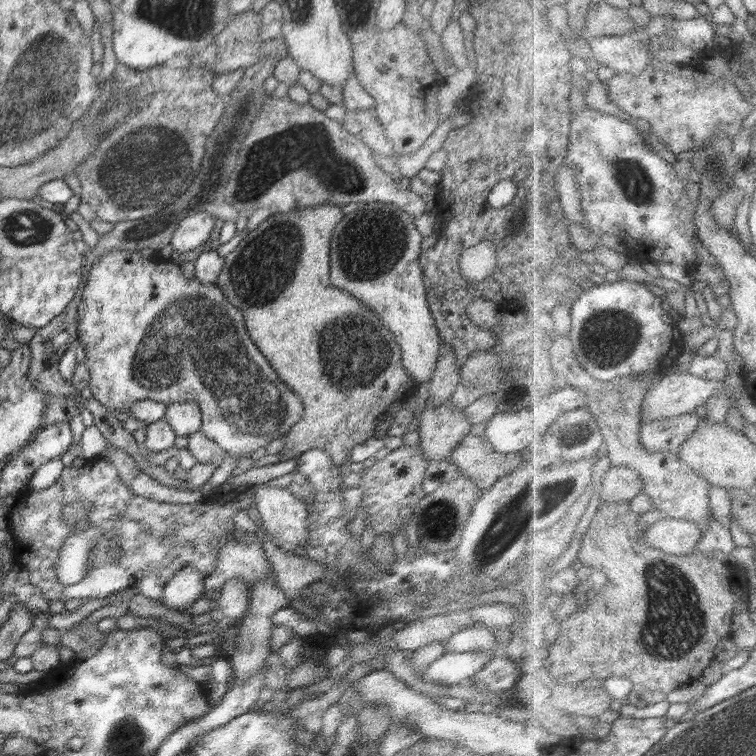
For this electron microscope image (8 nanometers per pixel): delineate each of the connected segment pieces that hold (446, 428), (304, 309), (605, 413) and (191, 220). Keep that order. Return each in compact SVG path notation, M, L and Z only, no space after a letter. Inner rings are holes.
M450 400L442 407L434 408L425 406L420 418L418 419L418 432L420 435L420 447L423 455L428 460L446 460L449 459L449 455L452 453L452 449L458 445L458 442L464 439L464 436L468 435L472 423L468 420L468 417L464 415L464 411L458 406L450 406Z
M327 203L299 209L290 213L272 213L258 228L252 230L233 252L230 252L226 256L223 260L222 272L218 280L216 280L216 284L223 290L228 302L242 312L246 322L245 328L256 347L260 349L260 352L266 357L270 365L272 365L272 368L277 372L282 382L286 386L290 386L290 390L294 390L298 394L298 398L302 400L304 415L302 415L300 422L290 427L290 430L284 435L285 445L280 453L282 461L298 458L306 450L310 450L311 448L319 448L332 456L334 464L340 467L351 458L352 448L356 444L366 442L368 438L374 437L376 420L385 416L387 413L386 408L393 402L405 401L417 388L415 382L412 381L412 377L408 375L408 371L402 365L402 349L396 342L394 334L386 326L382 325L377 315L374 315L371 309L362 304L356 296L352 296L346 290L332 286L330 282L330 239L336 225L343 220L342 207L333 203Z
M574 370L574 376L569 378L569 384L584 389L590 393L590 402L588 407L594 411L594 417L599 420L598 425L602 429L602 434L606 439L606 451L608 457L614 466L630 467L634 468L638 474L640 474L642 480L646 482L646 488L644 493L649 495L655 508L652 510L662 511L666 513L668 517L688 519L692 522L698 522L702 528L702 532L706 533L710 530L710 522L713 520L712 516L712 498L710 498L710 492L715 486L708 482L708 479L698 473L694 467L692 467L686 460L683 460L677 451L671 452L652 452L646 449L646 445L642 443L642 430L643 430L643 418L642 418L642 406L646 400L648 392L650 392L650 386L646 386L644 382L640 382L639 375L631 375L619 378L616 381L601 381L597 379L586 370Z
M189 212L178 222L171 235L172 248L182 257L190 257L200 251L210 237L215 218L207 212Z

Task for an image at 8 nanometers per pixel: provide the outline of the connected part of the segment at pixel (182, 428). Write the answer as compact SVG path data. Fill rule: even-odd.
M174 402L166 404L164 420L178 436L189 437L201 430L202 412L196 402Z

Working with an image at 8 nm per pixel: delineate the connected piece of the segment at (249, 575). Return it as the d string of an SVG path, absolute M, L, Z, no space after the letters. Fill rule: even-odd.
M234 530L226 537L226 545L218 551L216 570L205 577L205 592L218 590L228 580L236 577L250 585L273 577L273 567L264 554L260 538L256 533Z

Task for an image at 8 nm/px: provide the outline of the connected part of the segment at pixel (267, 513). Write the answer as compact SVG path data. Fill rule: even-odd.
M266 483L249 486L251 490L254 490L253 506L258 509L258 514L263 520L263 528L267 530L268 536L276 542L276 546L290 554L294 554L300 547L304 547L308 533L310 533L307 503L292 494L289 489L270 487Z

